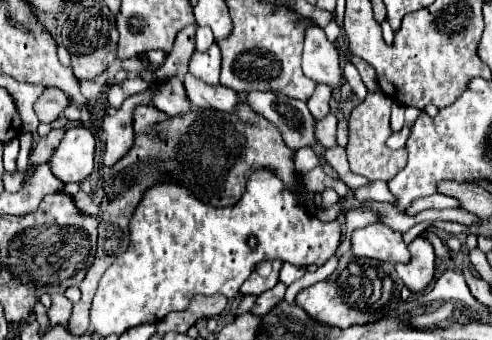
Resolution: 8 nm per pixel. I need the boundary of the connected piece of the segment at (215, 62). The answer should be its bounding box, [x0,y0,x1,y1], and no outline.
[190,44,222,86]

